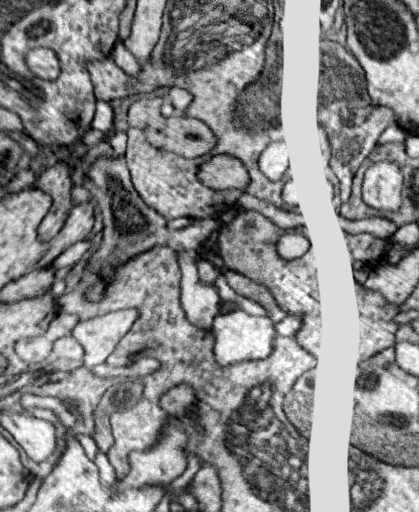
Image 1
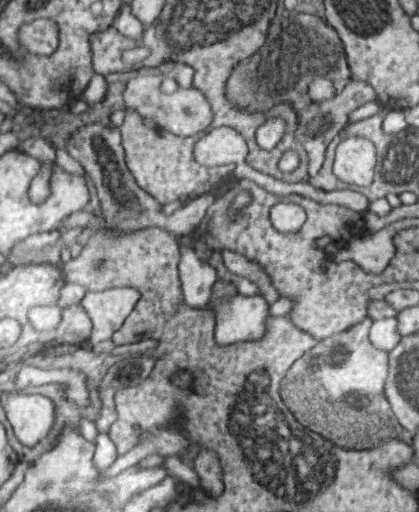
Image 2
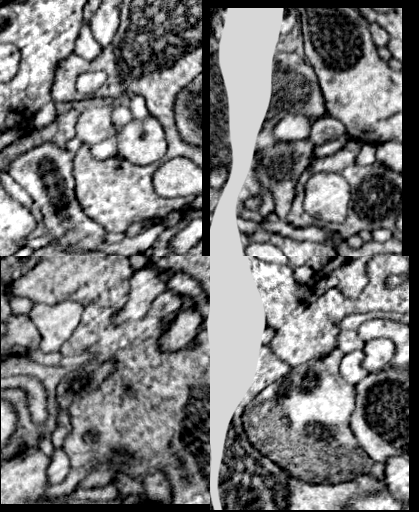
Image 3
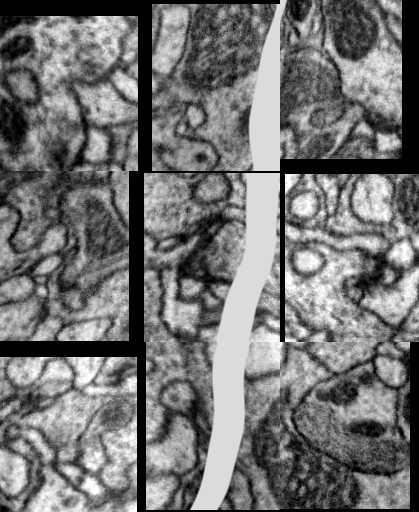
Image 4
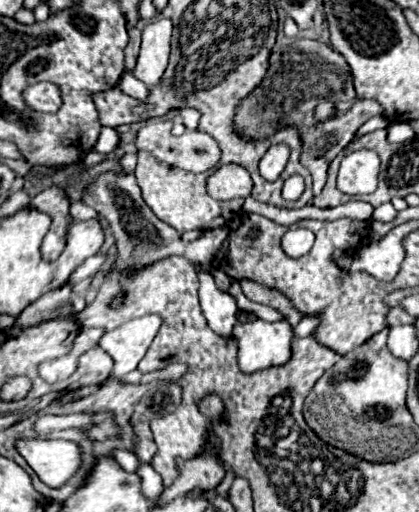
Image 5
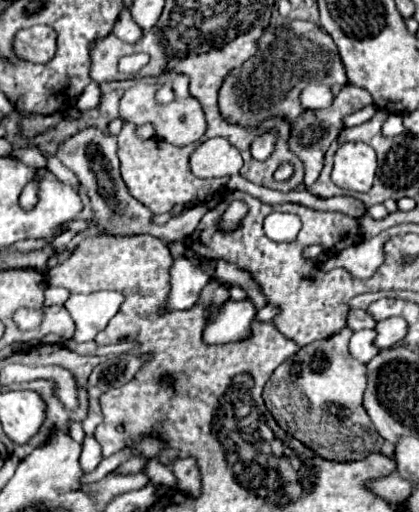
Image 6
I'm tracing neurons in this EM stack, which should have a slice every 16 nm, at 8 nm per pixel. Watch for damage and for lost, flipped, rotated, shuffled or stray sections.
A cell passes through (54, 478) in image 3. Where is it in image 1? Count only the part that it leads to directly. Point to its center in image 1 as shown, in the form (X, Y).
(107, 475)

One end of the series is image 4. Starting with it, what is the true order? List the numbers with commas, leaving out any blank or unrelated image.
4, 1, 5, 2, 6, 3

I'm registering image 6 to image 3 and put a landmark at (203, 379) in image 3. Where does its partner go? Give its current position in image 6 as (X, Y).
(246, 369)

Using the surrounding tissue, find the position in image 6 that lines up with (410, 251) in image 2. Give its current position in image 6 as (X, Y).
(401, 259)

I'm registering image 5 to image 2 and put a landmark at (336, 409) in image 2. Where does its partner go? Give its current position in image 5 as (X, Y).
(358, 424)

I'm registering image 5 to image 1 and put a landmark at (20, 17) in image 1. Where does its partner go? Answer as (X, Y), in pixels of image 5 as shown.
(17, 56)

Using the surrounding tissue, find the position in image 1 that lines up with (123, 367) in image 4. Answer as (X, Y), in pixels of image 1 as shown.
(139, 347)

